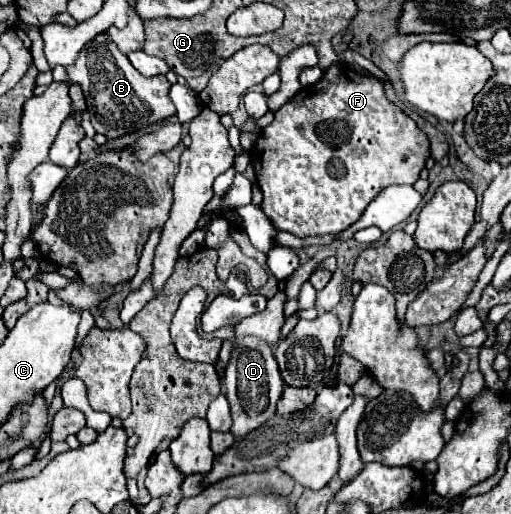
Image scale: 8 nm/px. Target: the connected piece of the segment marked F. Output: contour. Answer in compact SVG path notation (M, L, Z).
M347 63L331 65L315 85L303 87L285 103L275 113L273 123L259 133L259 139L251 149L257 183L263 191L261 209L279 231L289 231L297 237L339 233L351 227L381 189L393 183L413 185L429 155L429 137L411 117L385 97L383 83L353 71Z

